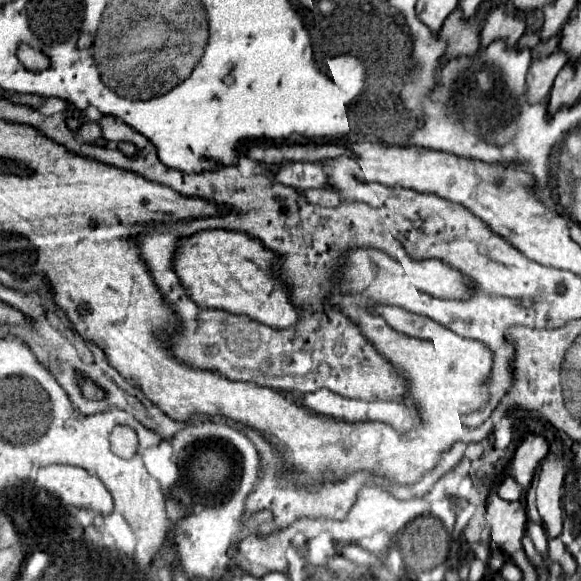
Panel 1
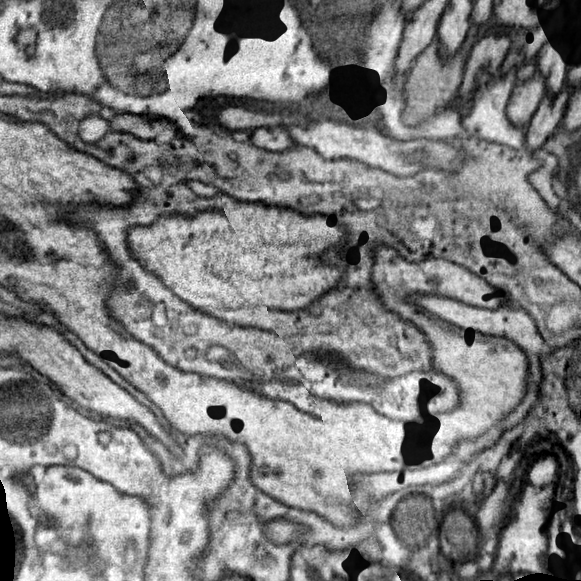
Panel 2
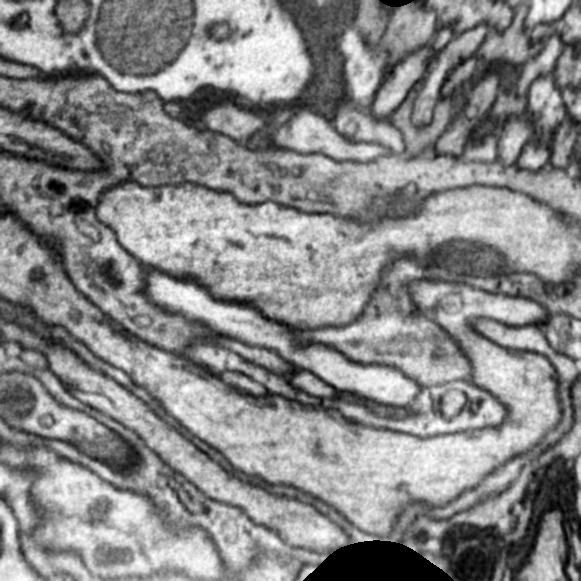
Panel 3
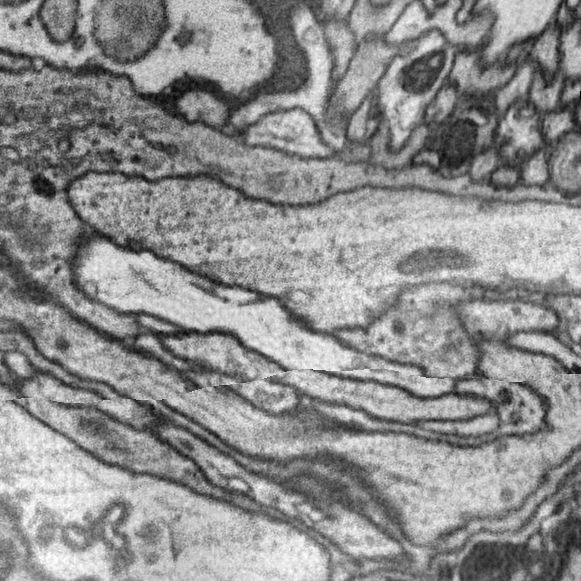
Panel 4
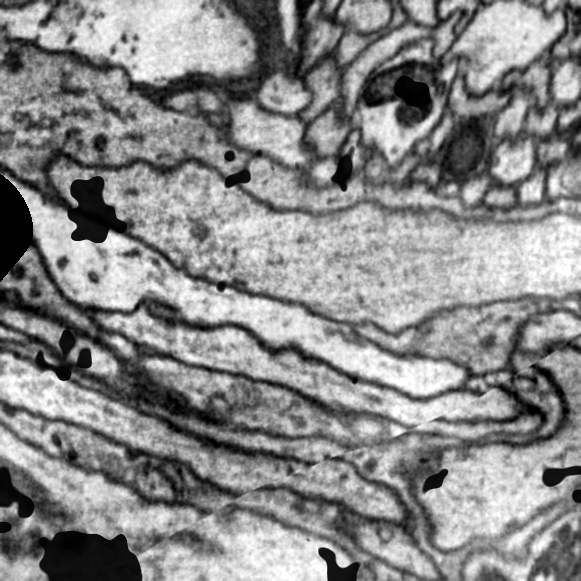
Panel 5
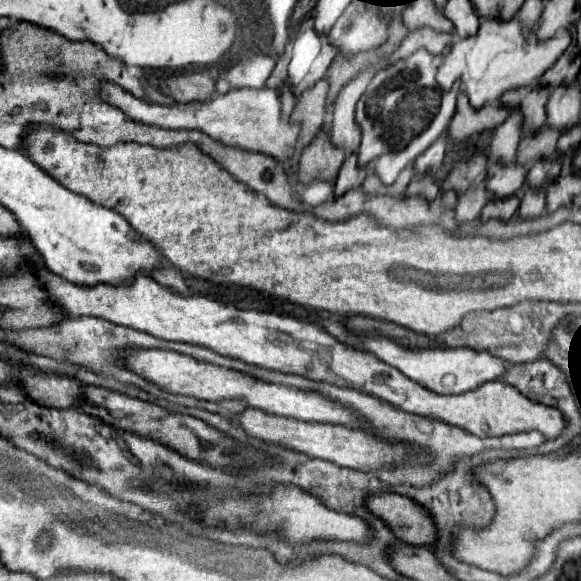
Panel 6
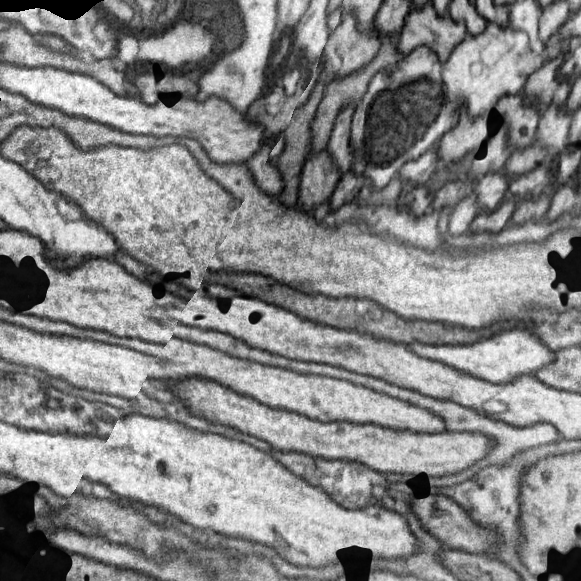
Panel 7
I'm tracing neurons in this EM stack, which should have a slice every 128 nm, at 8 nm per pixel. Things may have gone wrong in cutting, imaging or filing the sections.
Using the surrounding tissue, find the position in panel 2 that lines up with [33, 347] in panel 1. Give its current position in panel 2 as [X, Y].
[34, 347]

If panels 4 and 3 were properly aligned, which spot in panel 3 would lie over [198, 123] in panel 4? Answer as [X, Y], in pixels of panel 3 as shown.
[212, 122]

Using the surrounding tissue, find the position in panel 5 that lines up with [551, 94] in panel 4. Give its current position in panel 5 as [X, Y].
[556, 97]

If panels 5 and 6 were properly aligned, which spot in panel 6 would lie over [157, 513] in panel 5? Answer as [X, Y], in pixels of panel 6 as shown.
[166, 509]

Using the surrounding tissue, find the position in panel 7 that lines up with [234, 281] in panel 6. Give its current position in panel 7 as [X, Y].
[240, 270]

